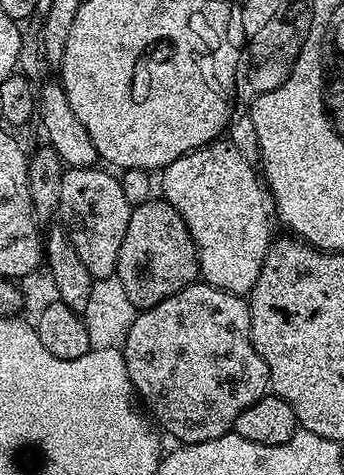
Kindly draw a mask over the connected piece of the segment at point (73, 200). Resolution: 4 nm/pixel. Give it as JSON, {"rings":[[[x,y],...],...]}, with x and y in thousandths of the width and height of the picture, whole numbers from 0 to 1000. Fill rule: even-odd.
{"rings":[[[297,349],[195,352],[183,360],[166,444],[221,535],[273,589],[314,587],[334,579],[349,518],[360,509],[360,484],[372,480],[384,436],[372,417],[360,417],[352,377],[328,360],[291,352]]]}

